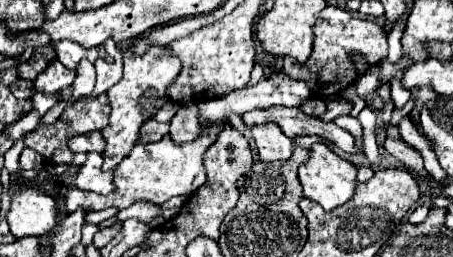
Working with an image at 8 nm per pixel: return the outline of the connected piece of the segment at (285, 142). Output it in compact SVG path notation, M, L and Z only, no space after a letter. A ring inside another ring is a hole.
M269 123L265 127L257 127L251 129L251 135L257 143L257 151L259 151L259 159L261 161L285 161L291 157L293 153L293 141L289 137L285 137L281 133L281 129L277 129L277 125Z

